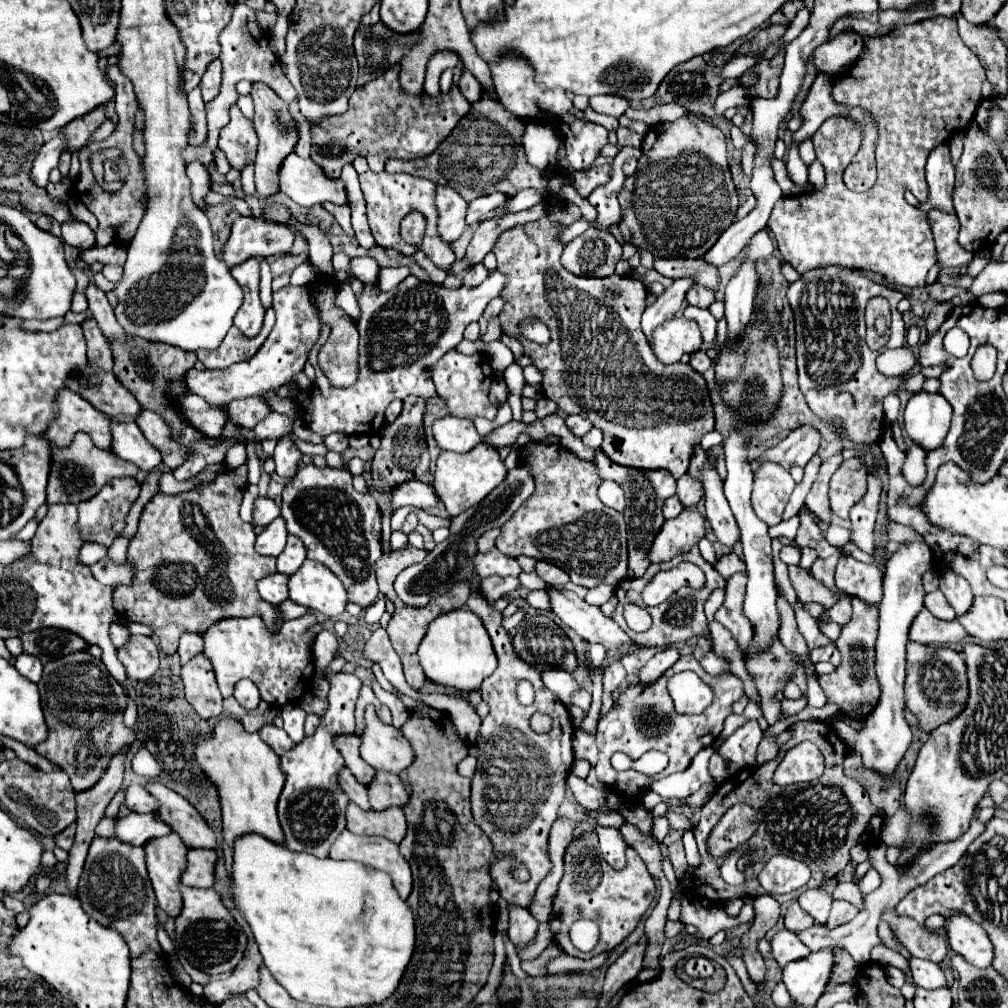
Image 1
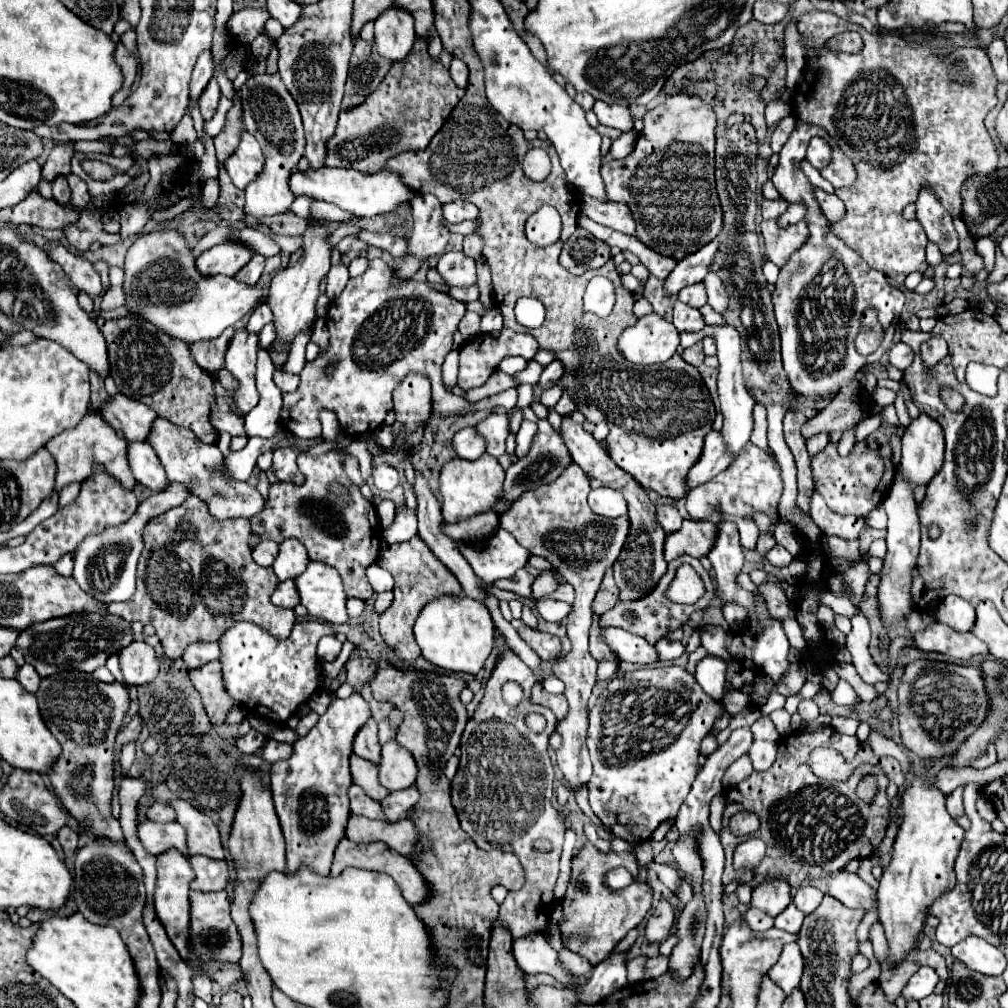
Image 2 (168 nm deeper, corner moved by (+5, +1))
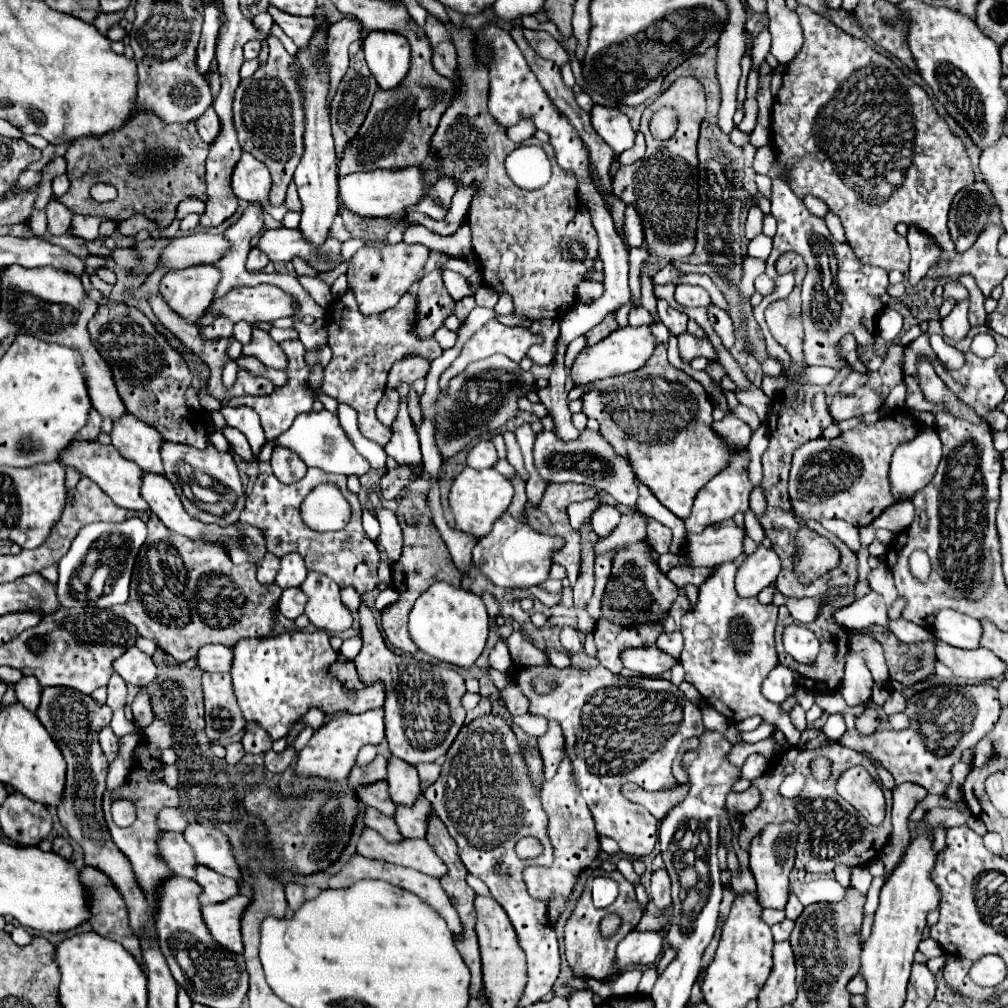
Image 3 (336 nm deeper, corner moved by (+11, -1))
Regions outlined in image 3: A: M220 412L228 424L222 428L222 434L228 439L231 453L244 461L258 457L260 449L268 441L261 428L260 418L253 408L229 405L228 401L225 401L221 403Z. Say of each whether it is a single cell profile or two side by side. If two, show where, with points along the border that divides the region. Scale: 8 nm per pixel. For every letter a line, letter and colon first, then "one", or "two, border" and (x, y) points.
A: two, border (227, 426), (233, 426), (245, 435), (254, 457)

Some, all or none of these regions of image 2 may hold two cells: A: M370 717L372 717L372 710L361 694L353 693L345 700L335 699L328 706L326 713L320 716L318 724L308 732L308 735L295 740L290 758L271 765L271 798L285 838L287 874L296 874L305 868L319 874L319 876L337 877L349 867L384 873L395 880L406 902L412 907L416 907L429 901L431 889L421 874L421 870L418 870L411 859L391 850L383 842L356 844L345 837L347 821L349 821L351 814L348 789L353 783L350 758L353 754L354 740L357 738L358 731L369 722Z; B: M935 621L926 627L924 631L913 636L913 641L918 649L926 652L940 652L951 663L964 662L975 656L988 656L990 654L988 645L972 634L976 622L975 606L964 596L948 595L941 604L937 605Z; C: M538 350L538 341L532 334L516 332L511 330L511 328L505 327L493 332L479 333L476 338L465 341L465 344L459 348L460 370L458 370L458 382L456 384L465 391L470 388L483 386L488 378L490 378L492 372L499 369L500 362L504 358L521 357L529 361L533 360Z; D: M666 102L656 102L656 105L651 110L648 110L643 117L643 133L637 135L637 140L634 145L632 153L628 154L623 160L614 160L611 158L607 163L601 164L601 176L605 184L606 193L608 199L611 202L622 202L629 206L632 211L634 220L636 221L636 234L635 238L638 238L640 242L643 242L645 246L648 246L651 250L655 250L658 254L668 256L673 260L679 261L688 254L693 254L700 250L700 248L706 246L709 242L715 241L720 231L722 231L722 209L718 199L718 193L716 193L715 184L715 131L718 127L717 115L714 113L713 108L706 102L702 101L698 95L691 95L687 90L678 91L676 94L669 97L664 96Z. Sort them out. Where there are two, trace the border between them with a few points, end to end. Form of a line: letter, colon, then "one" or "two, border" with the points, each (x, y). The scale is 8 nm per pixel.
A: two, border (344, 837), (335, 845), (330, 864), (330, 875)
B: two, border (935, 621), (937, 620), (947, 625), (956, 632), (970, 633)
C: one
D: one

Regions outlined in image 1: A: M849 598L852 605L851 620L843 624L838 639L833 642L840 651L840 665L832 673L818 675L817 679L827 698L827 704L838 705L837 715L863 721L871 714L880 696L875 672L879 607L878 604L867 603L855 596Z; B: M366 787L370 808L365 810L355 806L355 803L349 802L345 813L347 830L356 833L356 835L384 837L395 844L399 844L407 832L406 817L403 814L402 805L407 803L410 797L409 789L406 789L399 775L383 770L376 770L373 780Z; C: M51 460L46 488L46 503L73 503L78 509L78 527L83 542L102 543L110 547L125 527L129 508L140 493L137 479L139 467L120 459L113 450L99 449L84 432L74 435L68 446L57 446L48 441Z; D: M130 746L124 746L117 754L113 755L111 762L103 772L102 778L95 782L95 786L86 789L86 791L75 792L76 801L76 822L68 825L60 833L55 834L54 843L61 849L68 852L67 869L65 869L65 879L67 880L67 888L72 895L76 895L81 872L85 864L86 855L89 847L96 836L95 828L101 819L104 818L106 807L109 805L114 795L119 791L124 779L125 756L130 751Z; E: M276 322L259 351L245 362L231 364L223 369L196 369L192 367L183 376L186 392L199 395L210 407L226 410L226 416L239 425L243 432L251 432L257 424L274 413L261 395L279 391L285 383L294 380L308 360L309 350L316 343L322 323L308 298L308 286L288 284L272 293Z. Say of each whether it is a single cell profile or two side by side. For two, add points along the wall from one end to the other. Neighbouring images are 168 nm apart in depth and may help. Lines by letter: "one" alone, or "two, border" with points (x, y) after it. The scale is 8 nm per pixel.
A: one
B: two, border (401, 807), (392, 805), (381, 810), (370, 808)
C: two, border (134, 478), (132, 476), (113, 478), (92, 497), (82, 500), (75, 505)
D: two, border (76, 822), (73, 842), (68, 851)
E: two, border (260, 396), (235, 399), (226, 409)

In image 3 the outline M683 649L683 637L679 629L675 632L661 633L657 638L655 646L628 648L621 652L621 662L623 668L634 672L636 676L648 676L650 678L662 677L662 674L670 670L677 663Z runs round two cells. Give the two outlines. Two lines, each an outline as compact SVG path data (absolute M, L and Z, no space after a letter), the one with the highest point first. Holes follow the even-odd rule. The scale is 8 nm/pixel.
M679 629L675 632L661 633L655 645L662 649L662 652L667 652L668 655L678 660L683 649L682 633L679 632Z
M659 647L628 648L621 652L623 668L634 672L636 676L648 676L650 678L662 677L662 674L670 670L677 663L677 659L662 652Z

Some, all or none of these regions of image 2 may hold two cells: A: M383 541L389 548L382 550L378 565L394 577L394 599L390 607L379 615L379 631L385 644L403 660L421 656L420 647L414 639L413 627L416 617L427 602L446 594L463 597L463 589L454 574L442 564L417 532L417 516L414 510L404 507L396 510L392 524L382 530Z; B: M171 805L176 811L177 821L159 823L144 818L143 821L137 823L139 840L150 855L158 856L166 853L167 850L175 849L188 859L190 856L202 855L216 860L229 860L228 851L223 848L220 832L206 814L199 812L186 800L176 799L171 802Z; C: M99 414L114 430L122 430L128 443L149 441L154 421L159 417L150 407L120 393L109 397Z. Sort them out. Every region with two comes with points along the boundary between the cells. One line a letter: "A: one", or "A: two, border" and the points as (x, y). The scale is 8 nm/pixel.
A: two, border (417, 535), (414, 534), (405, 541), (392, 543), (388, 546)
B: two, border (177, 820), (186, 832), (186, 847), (191, 855)
C: one

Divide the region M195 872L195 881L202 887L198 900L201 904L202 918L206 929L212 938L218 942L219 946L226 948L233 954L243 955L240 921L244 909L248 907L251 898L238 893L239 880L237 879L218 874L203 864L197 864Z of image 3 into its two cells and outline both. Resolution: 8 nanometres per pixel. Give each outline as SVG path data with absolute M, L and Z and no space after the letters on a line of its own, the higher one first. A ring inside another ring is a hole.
M197 864L195 872L195 881L202 887L201 893L198 895L201 905L229 900L231 896L239 892L239 880L237 879L218 874L203 864Z
M236 893L229 900L201 905L202 918L209 934L219 946L233 954L243 955L240 921L250 901L248 896Z

